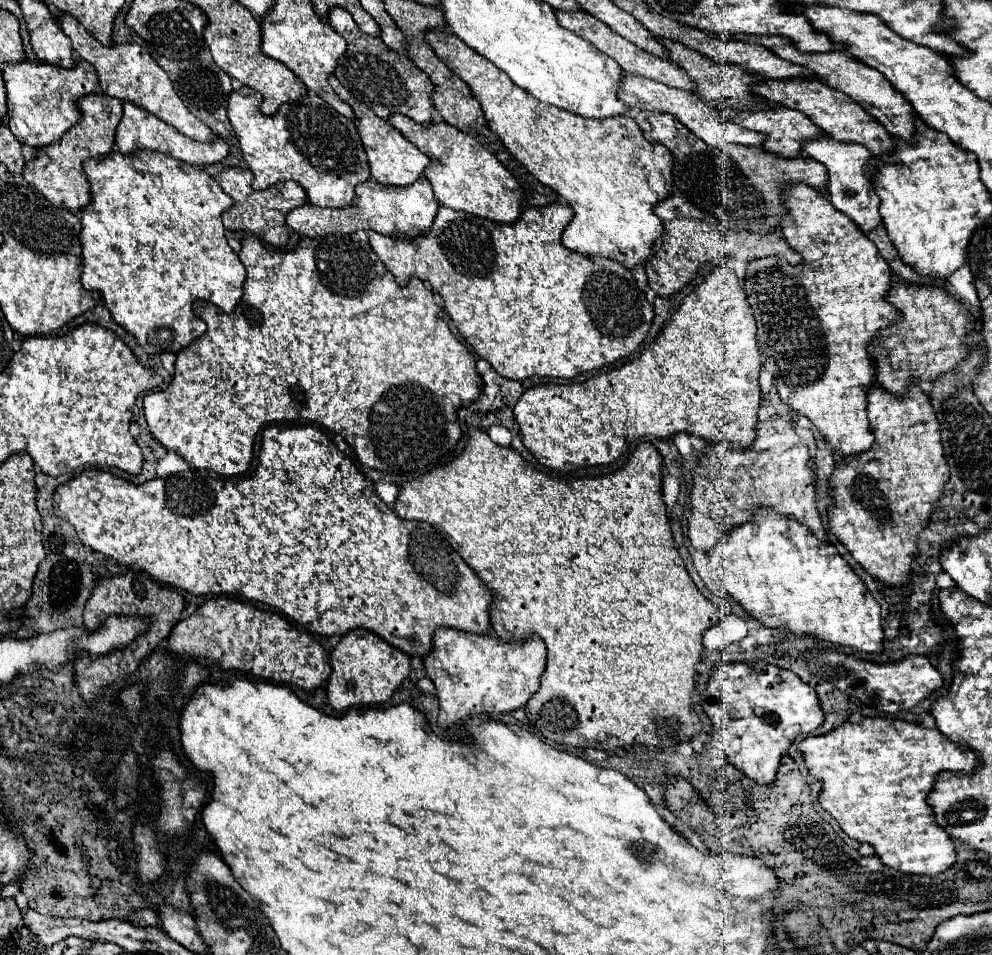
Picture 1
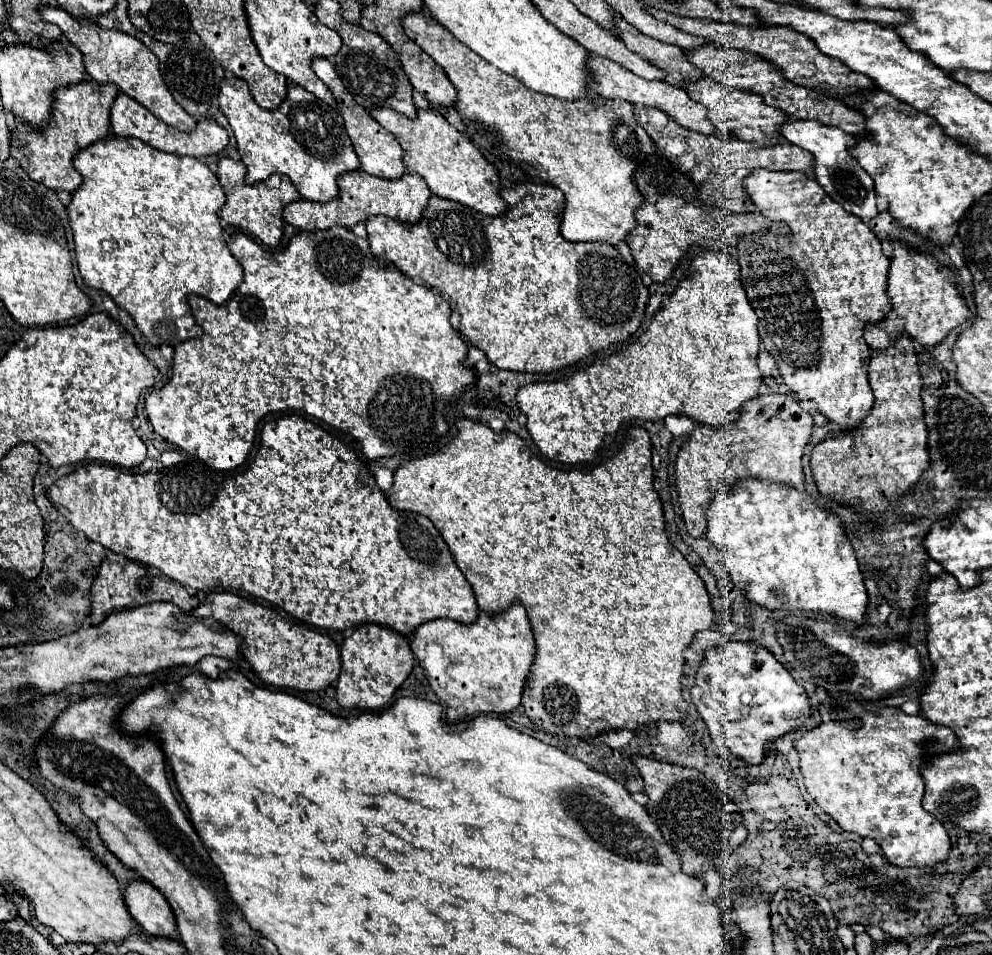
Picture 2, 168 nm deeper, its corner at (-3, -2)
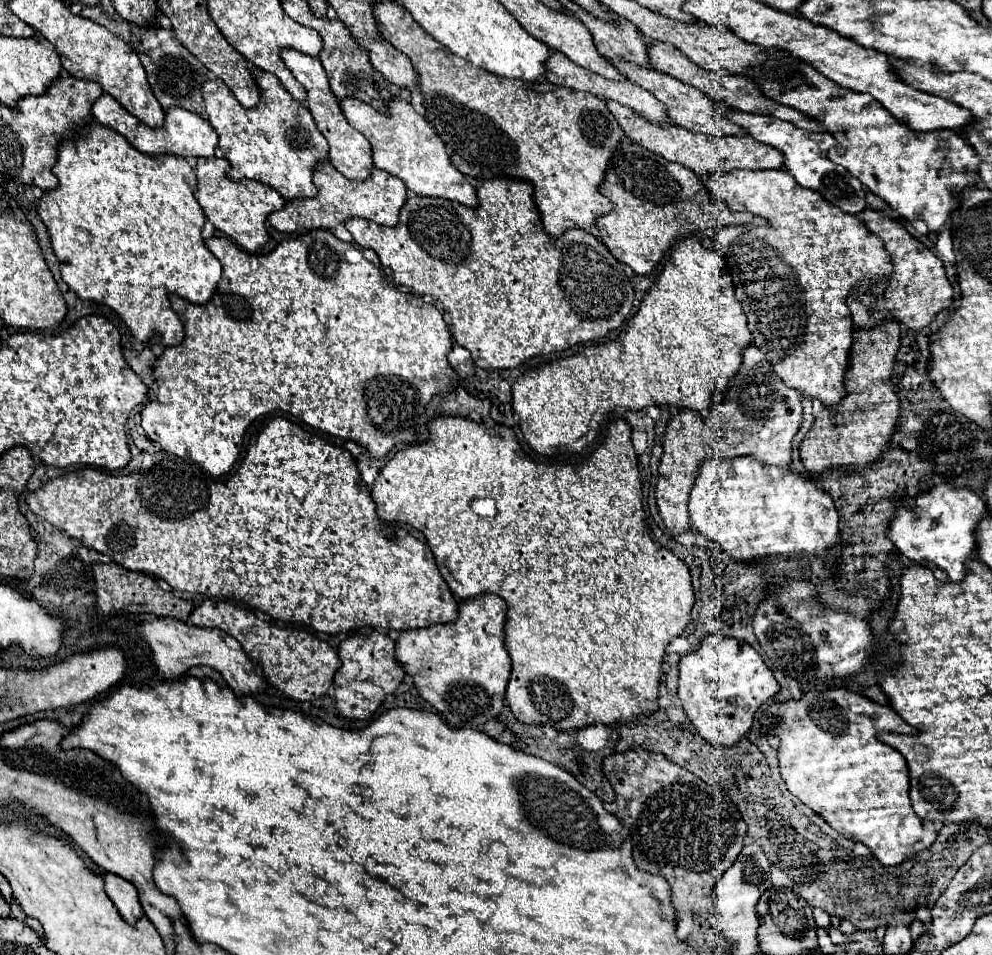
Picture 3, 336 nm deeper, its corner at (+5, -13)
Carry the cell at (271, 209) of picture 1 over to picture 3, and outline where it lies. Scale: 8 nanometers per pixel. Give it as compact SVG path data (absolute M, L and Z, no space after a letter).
M199 157L195 165L195 173L197 173L195 197L205 211L205 217L215 225L215 229L223 231L245 251L257 253L267 243L267 225L265 225L267 215L281 209L285 205L285 199L269 185L249 181L249 179L239 179L239 181L229 179L225 175L227 169L229 169L229 163L223 157L221 159Z

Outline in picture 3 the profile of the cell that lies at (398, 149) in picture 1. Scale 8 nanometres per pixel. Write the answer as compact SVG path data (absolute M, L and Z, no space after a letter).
M285 49L281 51L281 59L283 63L287 65L287 69L295 75L295 79L305 87L307 91L307 99L305 99L305 105L307 109L311 111L315 123L317 123L317 129L323 133L323 137L327 139L329 143L329 163L339 171L343 173L347 179L367 179L371 175L371 169L373 169L373 161L371 161L371 145L369 141L357 131L353 129L347 119L343 117L343 111L339 107L339 101L337 97L333 97L333 91L329 89L329 79L323 71L323 65L319 63L317 57L307 57L305 53L297 53L295 49Z

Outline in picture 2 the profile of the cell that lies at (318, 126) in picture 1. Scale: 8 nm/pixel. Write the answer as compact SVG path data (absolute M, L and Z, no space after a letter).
M241 78L223 80L221 90L219 90L219 108L223 110L225 118L231 124L231 130L235 134L237 150L241 154L241 160L247 166L245 182L249 182L249 184L263 182L265 178L269 178L273 174L285 174L297 186L297 190L301 192L303 198L325 204L339 196L337 178L345 172L355 172L361 168L357 152L353 148L353 142L347 138L349 134L345 130L341 112L331 106L325 106L325 102L317 100L313 94L309 94L301 86L289 86L289 94L277 110L263 110L253 100L253 96L249 92L249 84L245 80L241 80Z

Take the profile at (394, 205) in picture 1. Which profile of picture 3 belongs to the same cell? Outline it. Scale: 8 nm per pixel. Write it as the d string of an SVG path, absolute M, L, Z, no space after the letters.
M329 161L317 163L313 169L313 183L317 187L317 195L311 199L295 199L287 201L283 209L271 213L267 221L283 233L295 233L299 229L335 229L337 223L345 223L349 217L363 217L375 221L385 227L393 227L399 221L401 205L407 201L407 187L401 179L373 169L373 173L365 181L351 181L343 177Z

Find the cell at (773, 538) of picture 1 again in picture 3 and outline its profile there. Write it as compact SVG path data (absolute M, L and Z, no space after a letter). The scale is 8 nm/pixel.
M707 457L705 461L701 461L699 465L699 475L695 479L695 485L691 489L691 495L689 495L689 519L691 519L691 525L705 537L709 539L715 539L731 557L739 559L739 561L753 561L753 559L761 559L761 557L793 557L793 555L801 555L801 553L807 553L807 555L821 555L825 551L829 551L829 559L833 561L833 557L839 555L839 547L835 545L839 541L839 515L833 507L833 499L829 497L829 493L825 493L823 487L819 487L811 477L805 477L793 469L781 469L781 467L775 467L775 465L761 465L761 461L757 461L755 457L733 457L733 459L723 459L723 457Z

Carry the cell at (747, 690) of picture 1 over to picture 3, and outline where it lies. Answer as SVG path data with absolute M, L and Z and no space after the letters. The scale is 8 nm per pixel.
M719 633L705 635L697 651L679 659L679 699L697 727L699 735L711 743L731 747L737 743L753 723L753 715L759 705L771 699L779 691L771 669L761 655L745 641L725 637Z

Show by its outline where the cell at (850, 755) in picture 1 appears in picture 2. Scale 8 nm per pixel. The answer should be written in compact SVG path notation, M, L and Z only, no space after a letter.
M831 700L831 702L823 702L819 706L819 714L821 714L821 726L807 732L801 740L795 742L795 748L799 752L799 768L805 776L805 788L807 792L811 794L811 798L823 808L825 814L829 814L845 832L853 832L853 834L859 834L859 836L867 836L867 838L873 838L881 850L883 850L883 856L893 864L893 866L899 866L899 868L935 868L937 864L945 862L947 856L949 856L949 850L951 850L951 840L949 840L949 834L947 830L943 828L943 824L933 818L929 812L923 810L923 792L925 792L925 782L923 782L923 776L921 776L921 766L931 758L931 748L937 746L937 748L947 748L947 750L959 750L959 738L953 734L953 730L945 728L945 726L939 726L939 724L933 724L929 722L925 716L909 716L905 714L901 708L889 708L889 706L879 706L877 710L869 710L865 708L865 704L857 702L857 700Z

